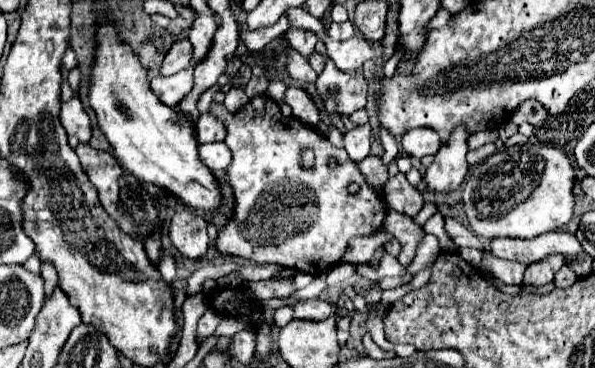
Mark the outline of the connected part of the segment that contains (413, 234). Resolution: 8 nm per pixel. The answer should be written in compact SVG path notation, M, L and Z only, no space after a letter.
M397 211L387 213L385 227L401 243L401 253L399 253L397 261L401 265L409 267L409 263L413 263L413 257L415 257L415 251L417 251L419 243L425 237L425 231L421 229L421 225L415 225L415 221L411 217L405 217L403 213L397 213Z

